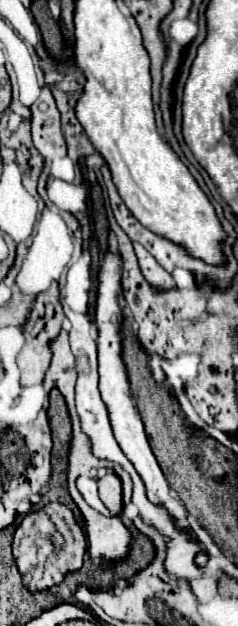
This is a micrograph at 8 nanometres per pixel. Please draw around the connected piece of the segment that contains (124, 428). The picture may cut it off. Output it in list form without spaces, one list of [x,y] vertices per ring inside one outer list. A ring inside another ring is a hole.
[[[106,253],[104,255],[104,263],[102,263],[102,273],[100,273],[100,287],[98,287],[98,303],[96,303],[96,329],[98,329],[98,361],[100,361],[100,393],[102,393],[102,399],[108,407],[108,413],[110,413],[110,421],[112,421],[112,429],[114,429],[114,437],[116,441],[120,443],[120,449],[124,451],[124,455],[132,461],[132,465],[136,467],[138,475],[142,477],[144,485],[146,485],[146,495],[148,499],[158,505],[158,507],[164,507],[178,529],[186,529],[188,535],[198,541],[198,535],[196,535],[196,529],[194,529],[194,523],[188,519],[188,513],[184,509],[184,505],[180,503],[180,499],[172,493],[152,449],[150,449],[150,443],[148,443],[148,437],[146,437],[146,431],[144,431],[144,423],[132,403],[132,397],[130,397],[130,387],[128,387],[128,381],[126,381],[126,367],[122,363],[122,347],[120,347],[120,321],[122,321],[122,307],[118,303],[118,287],[120,287],[120,257],[118,255],[112,255],[112,253]]]

